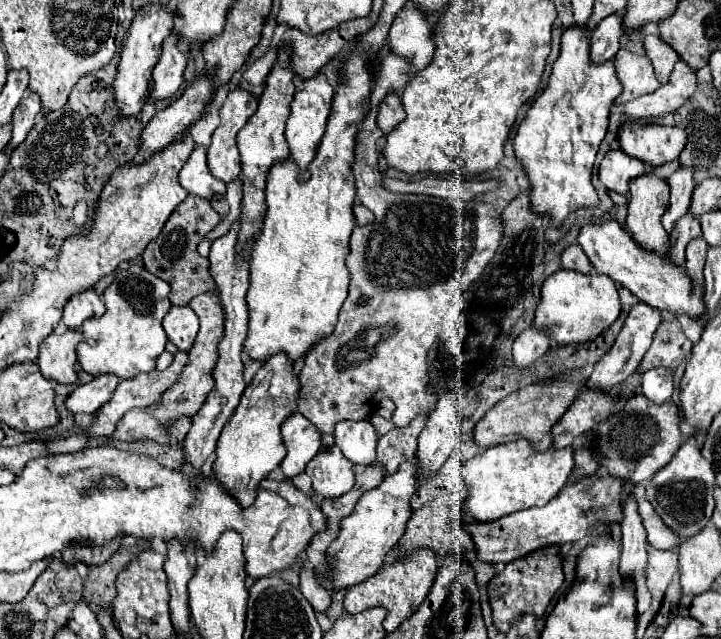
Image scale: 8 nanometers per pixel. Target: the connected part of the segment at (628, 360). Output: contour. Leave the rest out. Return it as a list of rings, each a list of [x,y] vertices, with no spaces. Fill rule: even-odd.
[[[636,303],[636,305],[630,309],[630,313],[628,313],[628,317],[626,317],[626,323],[624,323],[624,327],[622,327],[622,331],[620,331],[614,347],[596,363],[596,367],[594,367],[592,375],[590,375],[590,381],[588,381],[588,389],[612,391],[612,389],[616,389],[626,377],[630,377],[630,375],[638,369],[644,353],[650,349],[650,345],[652,345],[652,335],[654,335],[654,331],[658,329],[660,321],[662,321],[662,317],[660,317],[660,311],[658,311],[658,309],[652,309],[652,307],[644,305],[644,303]]]

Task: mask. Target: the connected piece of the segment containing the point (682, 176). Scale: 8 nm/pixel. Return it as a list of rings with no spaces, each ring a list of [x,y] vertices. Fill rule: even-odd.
[[[678,167],[672,175],[666,177],[666,183],[670,185],[670,203],[666,207],[666,213],[662,215],[662,225],[670,233],[674,223],[682,217],[682,213],[688,213],[690,199],[694,191],[694,177],[690,167]]]

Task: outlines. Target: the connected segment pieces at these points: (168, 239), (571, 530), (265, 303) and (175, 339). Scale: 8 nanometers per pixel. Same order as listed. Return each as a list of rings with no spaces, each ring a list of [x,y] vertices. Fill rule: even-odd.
[[[188,195],[182,201],[182,205],[178,205],[174,209],[174,213],[166,221],[162,233],[144,249],[144,253],[142,253],[144,267],[152,275],[170,283],[170,295],[168,297],[170,297],[172,305],[188,305],[192,297],[202,295],[202,293],[210,293],[210,289],[216,289],[216,283],[210,275],[210,261],[204,259],[196,251],[196,245],[220,221],[222,221],[222,217],[212,209],[212,205],[206,199]]]
[[[590,475],[590,477],[578,477],[574,481],[570,481],[566,487],[562,487],[562,491],[558,493],[558,497],[554,497],[554,501],[550,501],[550,505],[538,507],[538,509],[524,509],[518,513],[512,513],[510,517],[500,517],[498,521],[492,523],[464,523],[464,529],[472,535],[472,541],[476,545],[478,557],[482,561],[494,563],[494,565],[506,565],[514,559],[526,557],[528,553],[548,547],[548,545],[564,545],[564,543],[574,543],[578,539],[582,539],[596,523],[604,523],[604,525],[614,525],[614,523],[622,523],[624,513],[622,513],[622,499],[624,493],[630,493],[636,503],[638,503],[638,513],[642,517],[642,525],[648,533],[648,543],[656,549],[672,549],[680,543],[680,539],[676,537],[674,531],[670,531],[658,517],[658,513],[654,511],[654,507],[650,505],[650,501],[646,499],[646,489],[644,485],[634,485],[628,483],[624,479],[606,475]]]
[[[350,57],[344,65],[346,73],[338,85],[338,93],[334,95],[332,115],[328,119],[326,133],[318,147],[318,155],[310,163],[310,181],[300,183],[296,179],[298,167],[290,159],[278,161],[266,179],[266,219],[260,235],[252,245],[250,255],[250,289],[246,295],[248,305],[248,331],[244,341],[244,351],[250,361],[264,363],[268,357],[276,353],[286,353],[290,361],[304,359],[306,353],[324,337],[328,337],[338,321],[338,311],[348,297],[350,273],[346,269],[348,255],[348,239],[354,229],[352,203],[356,197],[354,177],[352,177],[352,161],[354,161],[354,143],[358,125],[366,117],[368,97],[372,91],[372,61],[362,57]]]
[[[172,307],[162,325],[168,341],[180,351],[188,351],[194,343],[194,337],[198,335],[198,315],[194,315],[190,307]]]

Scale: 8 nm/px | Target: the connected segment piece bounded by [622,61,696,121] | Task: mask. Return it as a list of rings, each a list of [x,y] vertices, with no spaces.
[[[678,61],[666,85],[660,85],[650,95],[642,95],[642,97],[636,97],[634,101],[624,103],[622,111],[626,117],[634,121],[660,117],[682,107],[694,91],[696,91],[696,73],[684,61]]]

